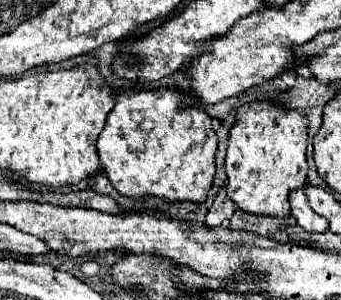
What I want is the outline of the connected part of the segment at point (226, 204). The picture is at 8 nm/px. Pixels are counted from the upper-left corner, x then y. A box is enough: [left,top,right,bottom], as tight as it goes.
[205,187,237,227]

